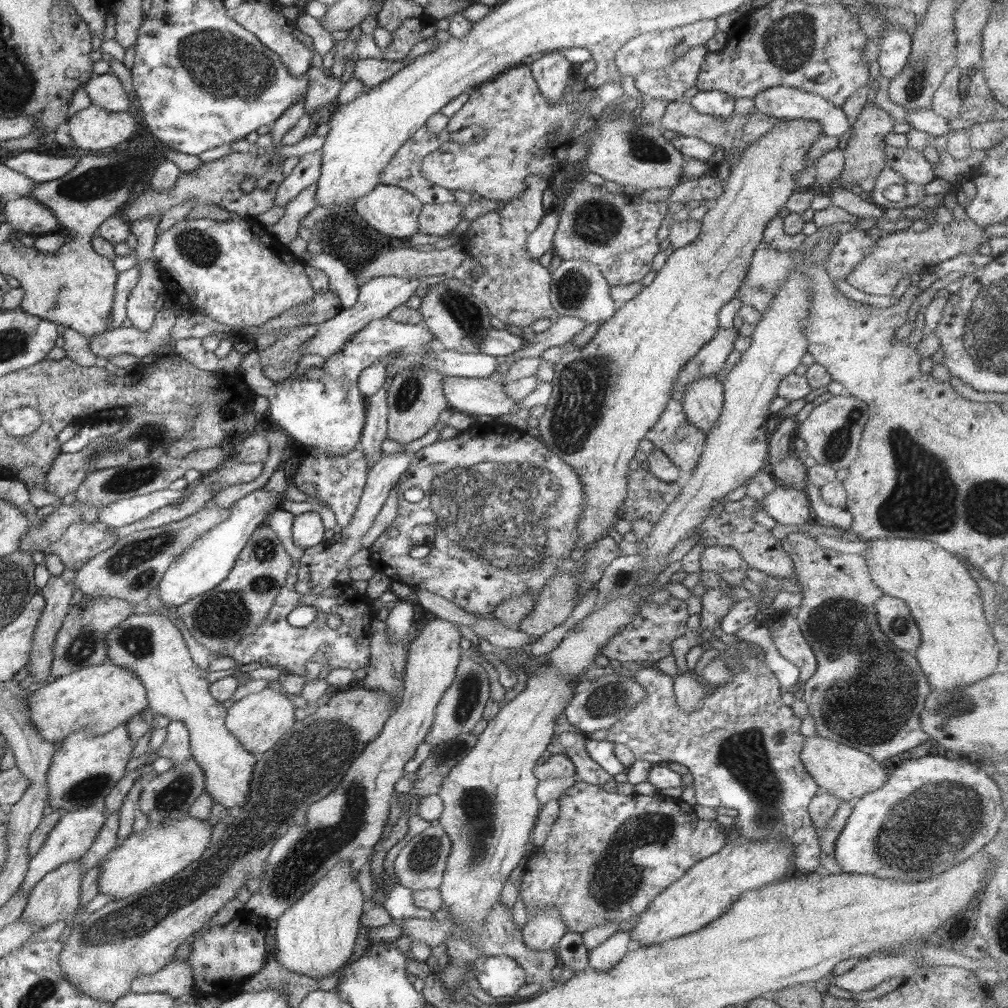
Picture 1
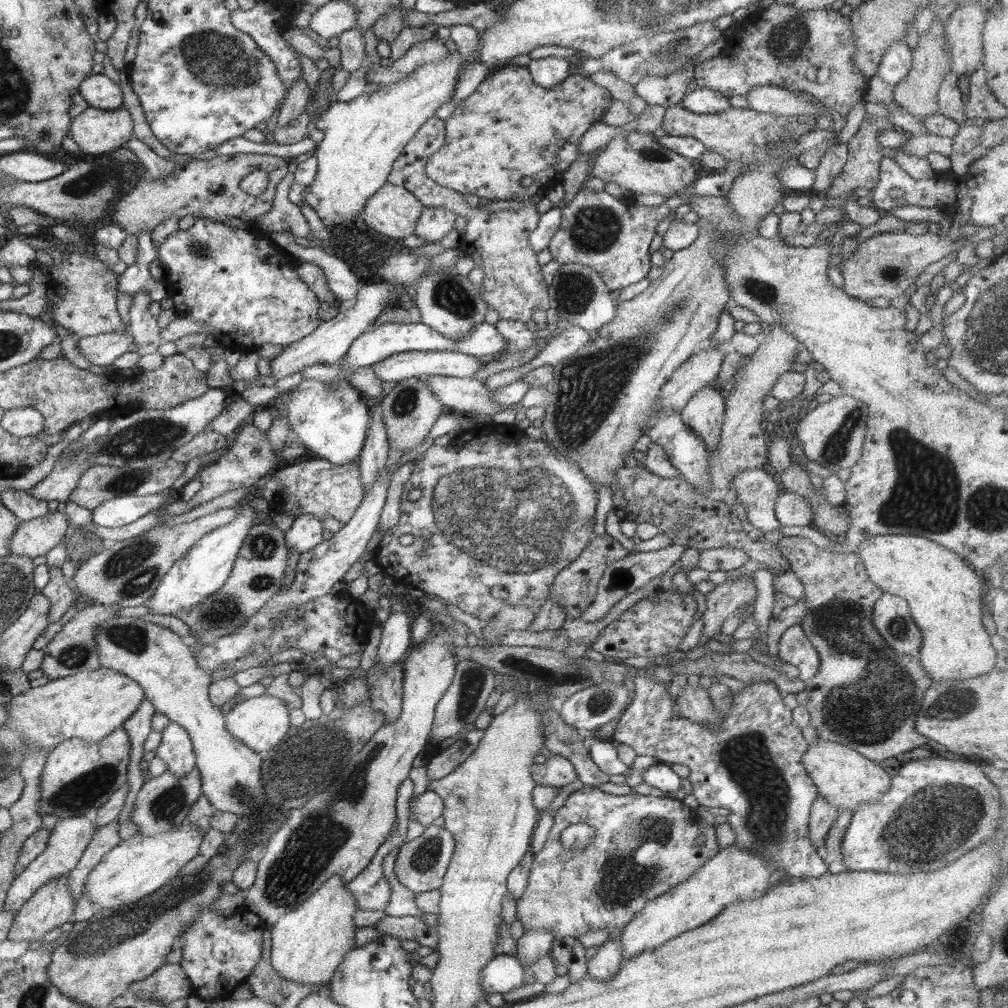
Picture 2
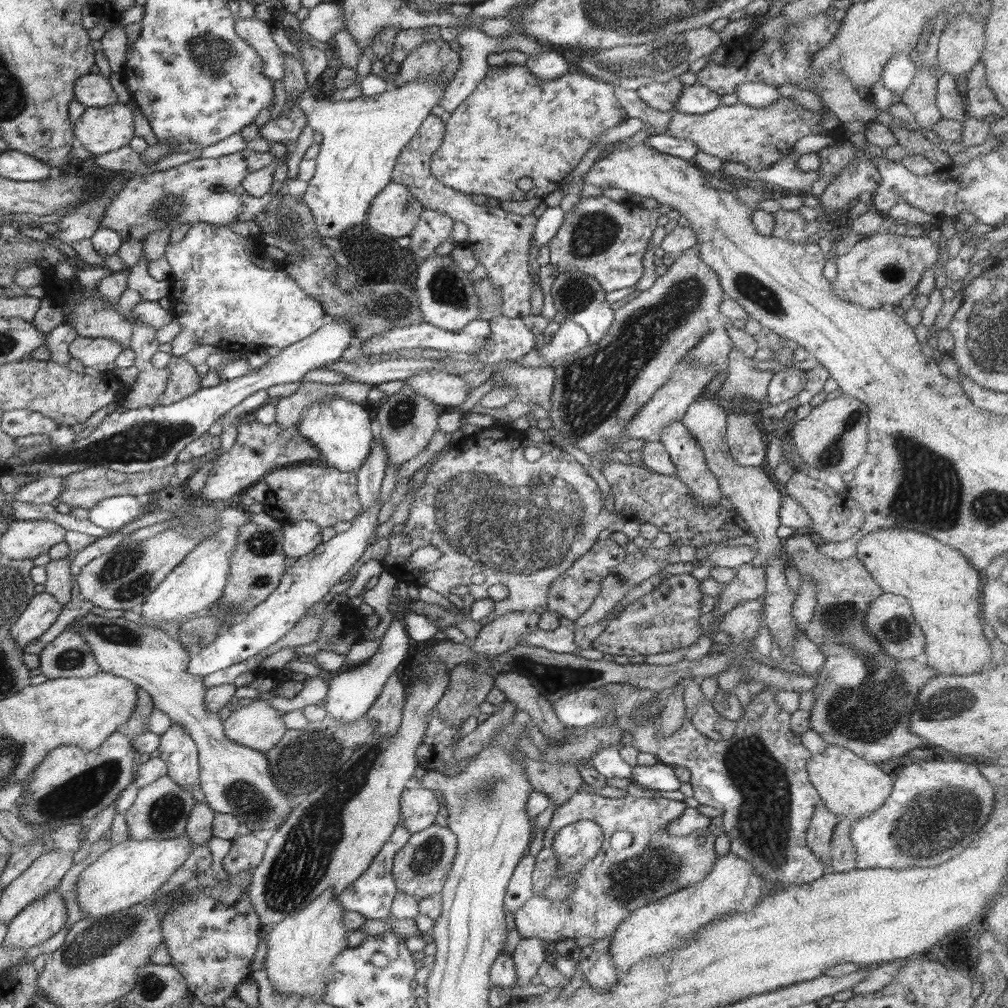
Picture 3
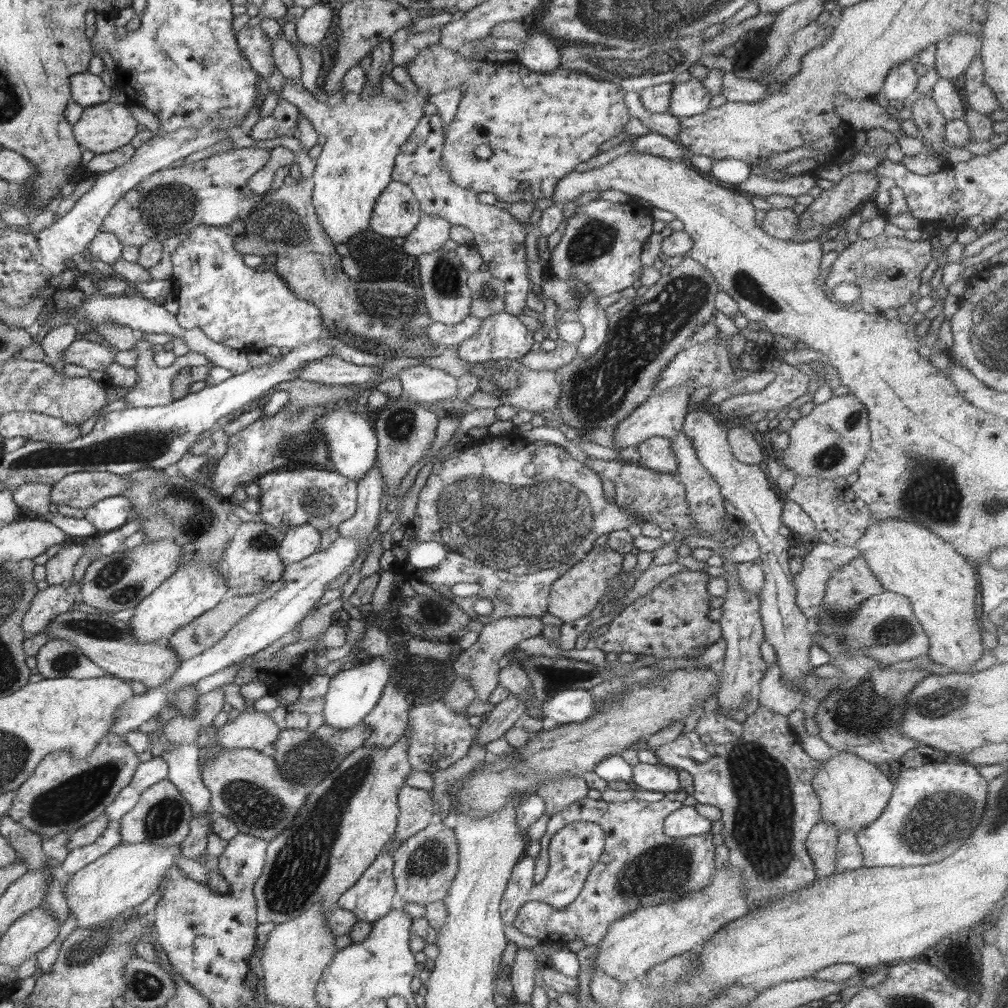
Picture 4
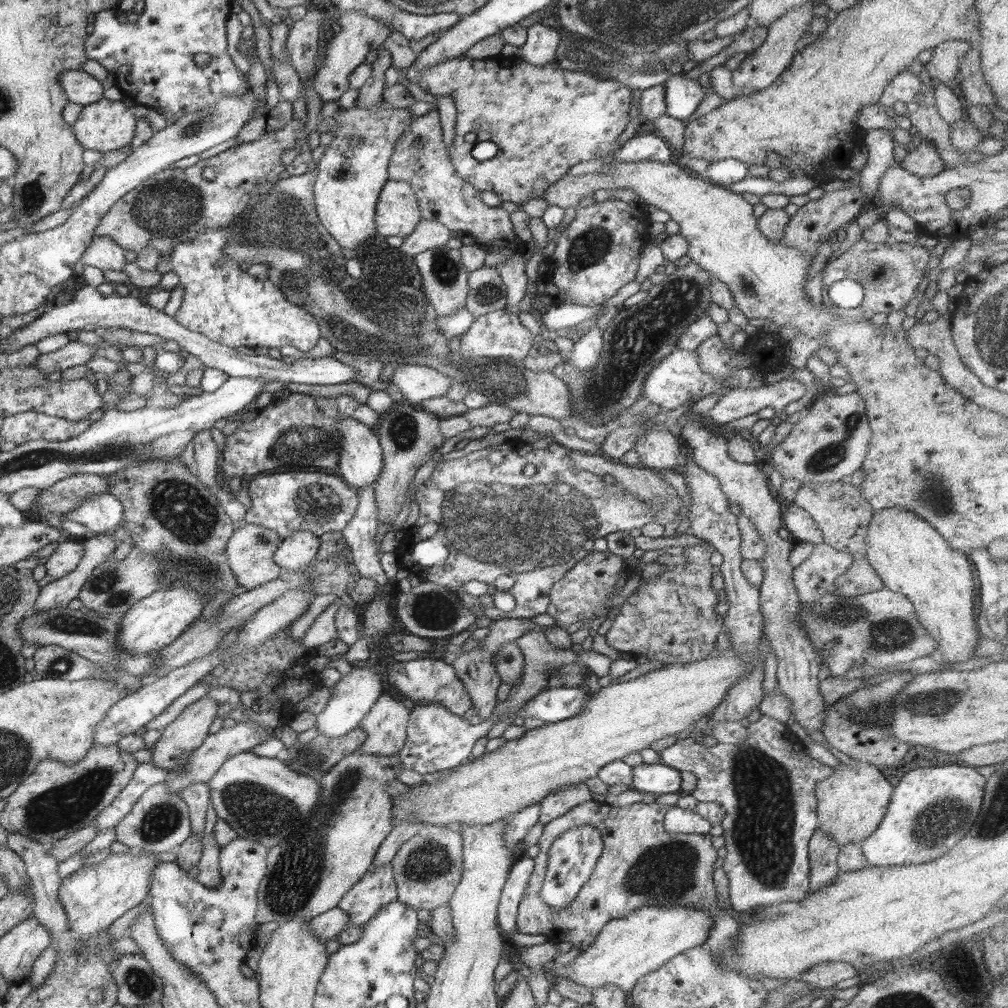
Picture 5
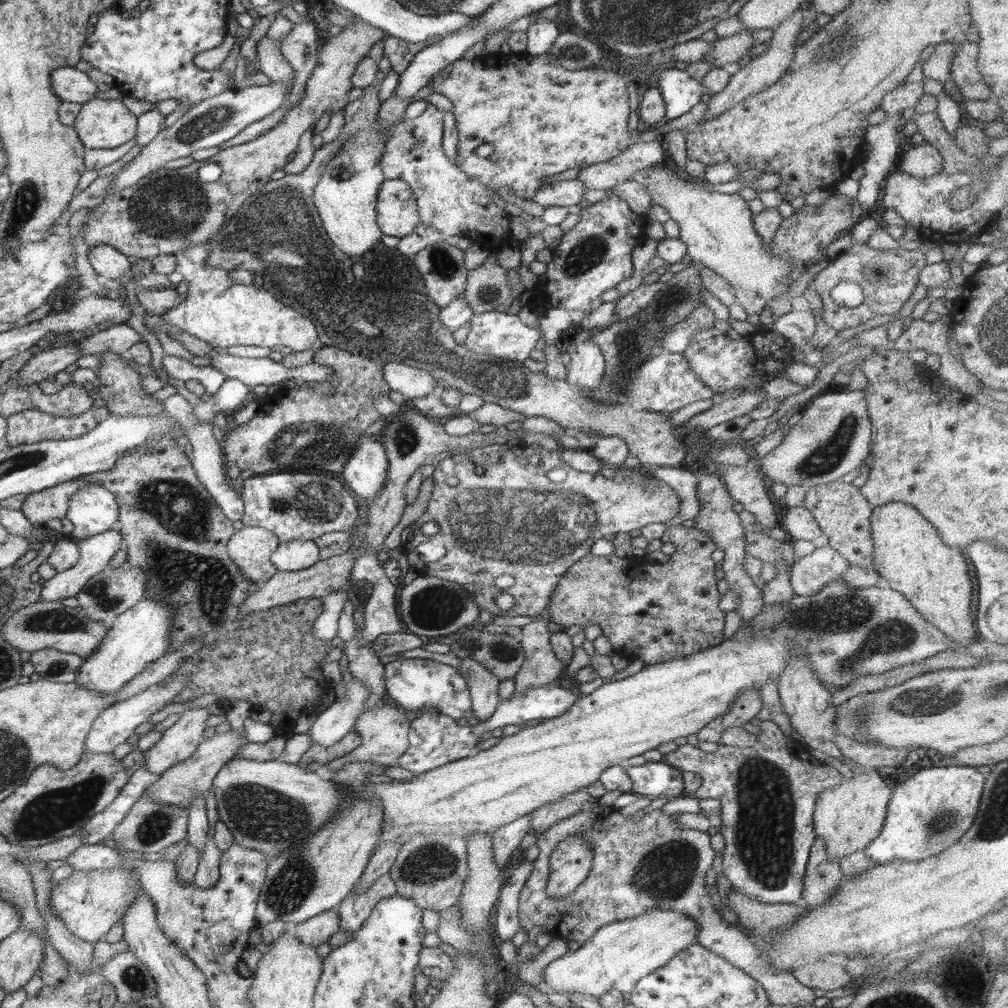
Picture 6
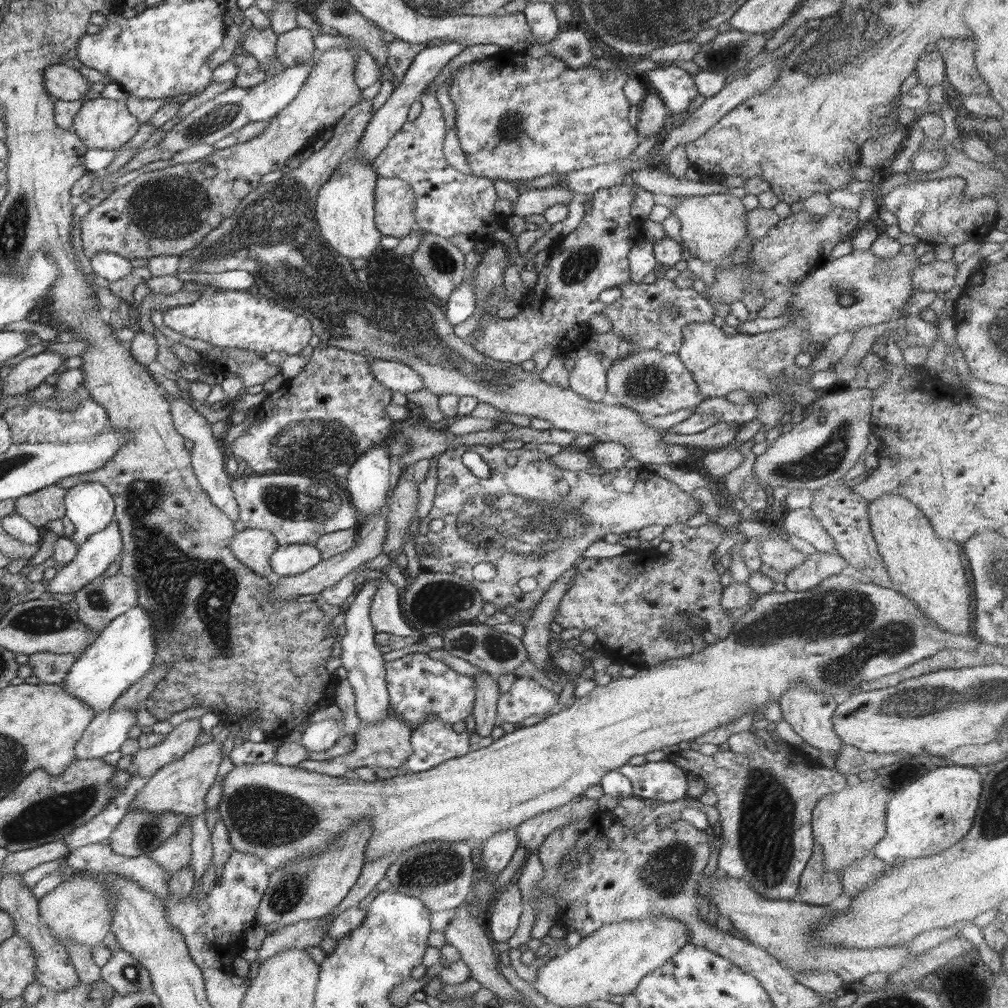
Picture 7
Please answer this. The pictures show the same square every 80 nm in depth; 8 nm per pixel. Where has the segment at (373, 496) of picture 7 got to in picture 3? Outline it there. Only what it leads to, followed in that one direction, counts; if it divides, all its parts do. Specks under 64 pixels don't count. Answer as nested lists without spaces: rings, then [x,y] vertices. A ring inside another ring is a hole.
[[[325,396],[322,400],[315,400],[303,412],[296,426],[302,437],[318,447],[320,454],[326,458],[328,466],[337,468],[340,472],[355,472],[366,462],[372,450],[375,438],[370,424],[372,420],[366,404]]]

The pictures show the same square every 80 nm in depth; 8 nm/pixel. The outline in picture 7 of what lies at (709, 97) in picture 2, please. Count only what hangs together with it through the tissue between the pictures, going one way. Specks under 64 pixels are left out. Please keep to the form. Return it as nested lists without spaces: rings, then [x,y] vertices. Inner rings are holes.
[[[674,65],[658,66],[653,70],[648,70],[643,73],[646,80],[652,84],[652,88],[656,90],[659,97],[664,101],[666,108],[670,112],[670,119],[674,116],[678,116],[683,110],[685,110],[690,102],[698,96],[697,88],[693,79],[693,75],[682,68],[678,68]]]

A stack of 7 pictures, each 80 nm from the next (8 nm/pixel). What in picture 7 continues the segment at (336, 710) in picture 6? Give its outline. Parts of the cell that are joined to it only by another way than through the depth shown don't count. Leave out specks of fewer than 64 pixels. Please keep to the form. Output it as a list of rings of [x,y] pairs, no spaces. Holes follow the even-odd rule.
[[[328,718],[316,724],[310,724],[302,733],[302,746],[310,752],[321,752],[332,748],[342,737],[344,718]]]

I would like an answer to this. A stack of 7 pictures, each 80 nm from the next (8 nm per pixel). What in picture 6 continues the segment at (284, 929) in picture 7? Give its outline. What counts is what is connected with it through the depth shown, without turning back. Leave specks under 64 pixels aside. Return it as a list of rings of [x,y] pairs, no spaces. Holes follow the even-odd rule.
[[[338,908],[330,909],[314,918],[294,924],[293,935],[308,946],[320,946],[328,937],[339,930],[340,917]]]

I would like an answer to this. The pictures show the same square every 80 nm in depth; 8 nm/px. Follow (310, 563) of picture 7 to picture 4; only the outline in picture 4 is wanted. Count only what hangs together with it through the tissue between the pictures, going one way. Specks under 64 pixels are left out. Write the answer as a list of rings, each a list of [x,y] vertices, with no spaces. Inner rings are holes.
[[[309,524],[292,527],[284,534],[278,552],[286,566],[308,558],[320,548],[321,532]]]

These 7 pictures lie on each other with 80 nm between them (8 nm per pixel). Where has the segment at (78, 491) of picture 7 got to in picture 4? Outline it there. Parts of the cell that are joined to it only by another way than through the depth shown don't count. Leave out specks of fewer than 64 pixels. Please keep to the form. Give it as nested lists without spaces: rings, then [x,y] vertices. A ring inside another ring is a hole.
[[[121,494],[108,497],[85,508],[85,519],[92,523],[103,534],[116,530],[132,520],[131,501]]]

